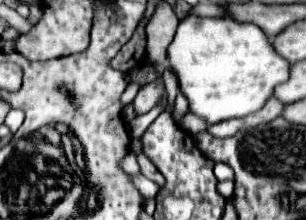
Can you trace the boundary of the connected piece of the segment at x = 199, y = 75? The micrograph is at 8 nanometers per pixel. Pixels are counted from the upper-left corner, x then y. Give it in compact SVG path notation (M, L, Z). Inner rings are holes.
M227 17L183 19L177 27L171 45L167 47L167 65L177 75L179 89L187 97L191 113L203 117L209 125L259 111L265 105L265 101L273 97L273 87L287 81L289 77L289 61L285 61L281 55L275 55L273 45L257 25L239 25Z

